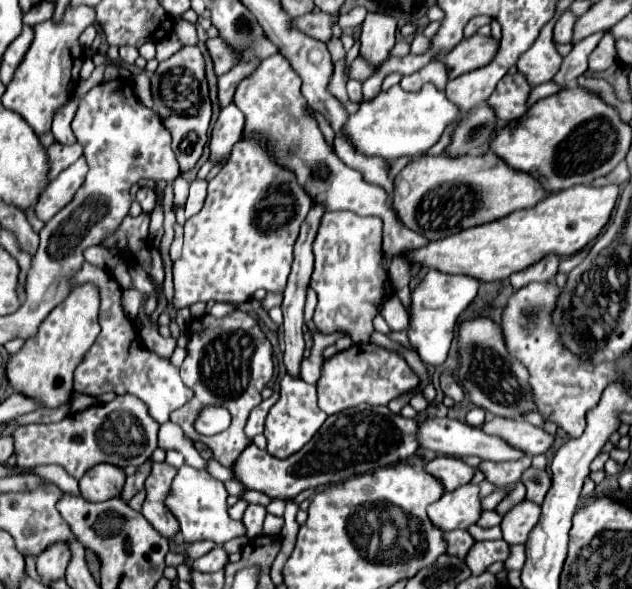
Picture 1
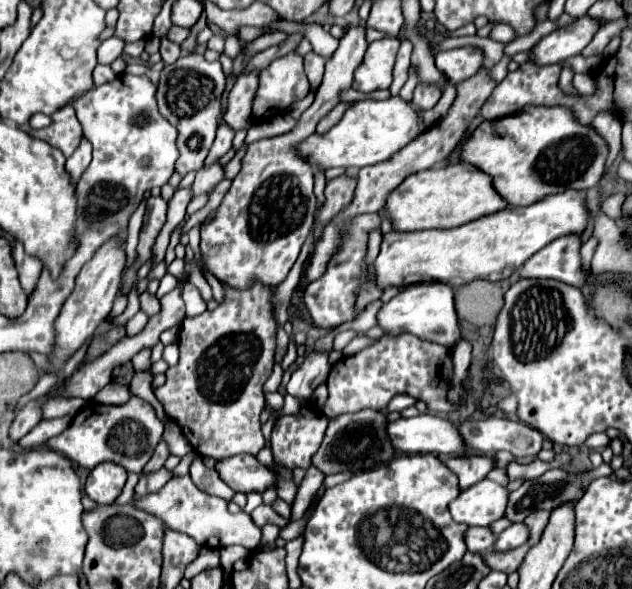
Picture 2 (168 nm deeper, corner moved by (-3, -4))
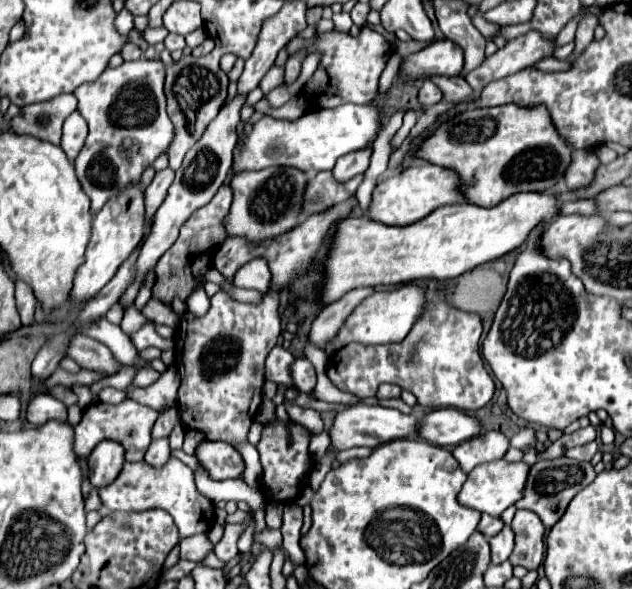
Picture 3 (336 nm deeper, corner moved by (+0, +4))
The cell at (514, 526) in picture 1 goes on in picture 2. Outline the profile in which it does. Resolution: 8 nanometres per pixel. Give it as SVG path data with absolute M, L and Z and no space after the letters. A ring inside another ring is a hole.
M522 522L520 524L512 524L510 528L506 528L498 536L498 540L496 540L496 544L494 544L492 550L506 552L506 550L512 550L512 548L518 548L518 546L526 544L526 540L528 540L528 528Z

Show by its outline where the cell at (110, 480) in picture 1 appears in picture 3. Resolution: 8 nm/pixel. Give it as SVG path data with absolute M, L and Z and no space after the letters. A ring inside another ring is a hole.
M103 440L89 456L89 482L93 488L109 486L123 468L123 448L113 440Z

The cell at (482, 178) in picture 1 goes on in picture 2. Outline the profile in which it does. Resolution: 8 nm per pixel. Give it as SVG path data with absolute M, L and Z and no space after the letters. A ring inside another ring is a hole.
M464 162L412 174L394 192L390 192L386 200L386 212L392 222L392 230L398 232L456 228L470 220L498 212L506 206L508 204L504 204L504 200L492 188L492 180L478 168L472 168Z

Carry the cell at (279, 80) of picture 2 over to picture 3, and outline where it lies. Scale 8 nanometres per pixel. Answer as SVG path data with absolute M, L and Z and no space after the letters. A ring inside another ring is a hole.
M273 64L273 68L269 68L269 72L263 76L259 88L263 90L263 94L269 94L273 88L277 88L281 84L285 84L285 68Z

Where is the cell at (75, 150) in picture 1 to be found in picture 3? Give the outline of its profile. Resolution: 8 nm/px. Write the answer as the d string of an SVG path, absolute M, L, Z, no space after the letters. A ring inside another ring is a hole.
M61 94L51 100L25 106L19 116L11 120L11 130L17 134L29 134L51 144L61 142L61 126L65 118L77 108L73 94Z

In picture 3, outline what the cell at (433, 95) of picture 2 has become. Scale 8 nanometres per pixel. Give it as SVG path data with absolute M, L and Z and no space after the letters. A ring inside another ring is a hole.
M425 80L425 82L421 84L421 88L419 88L419 102L421 102L423 106L437 104L441 98L443 98L443 94L441 94L441 90L439 90L433 82Z

